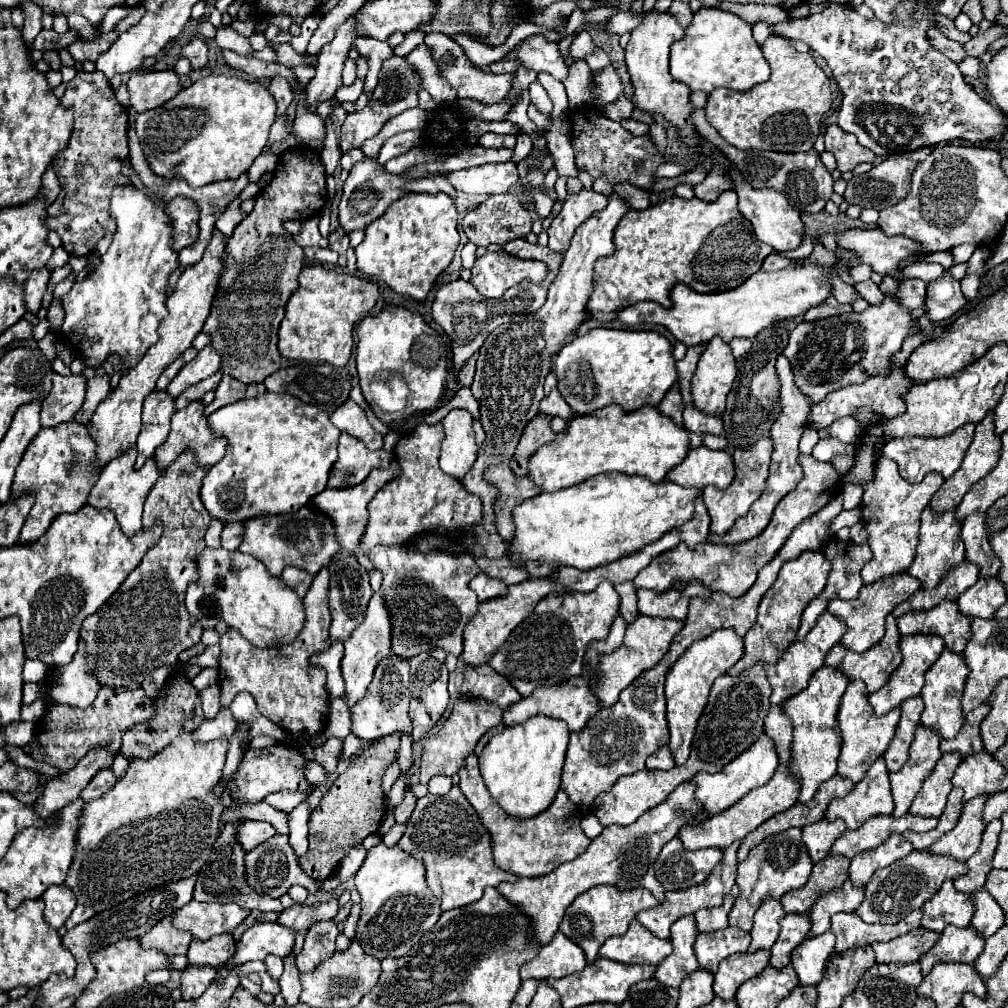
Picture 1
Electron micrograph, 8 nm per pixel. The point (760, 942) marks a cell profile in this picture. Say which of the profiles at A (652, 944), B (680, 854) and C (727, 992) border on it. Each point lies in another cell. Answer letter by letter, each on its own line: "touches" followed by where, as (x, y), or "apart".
A: apart
B: apart
C: touches (757, 950)

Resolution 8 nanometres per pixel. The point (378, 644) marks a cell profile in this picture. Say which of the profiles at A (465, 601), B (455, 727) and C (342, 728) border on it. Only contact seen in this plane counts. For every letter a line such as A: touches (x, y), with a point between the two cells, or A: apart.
A: touches (391, 618)
B: apart
C: touches (345, 701)

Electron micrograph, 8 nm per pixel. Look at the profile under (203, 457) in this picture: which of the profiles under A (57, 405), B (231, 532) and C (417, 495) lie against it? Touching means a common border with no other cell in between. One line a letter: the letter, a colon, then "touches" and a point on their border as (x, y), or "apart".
A: apart
B: apart
C: apart

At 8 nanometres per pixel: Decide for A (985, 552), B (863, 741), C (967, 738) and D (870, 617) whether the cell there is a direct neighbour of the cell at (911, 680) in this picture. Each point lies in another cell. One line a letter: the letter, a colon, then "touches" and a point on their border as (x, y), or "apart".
A: apart
B: touches (872, 709)
C: apart
D: apart

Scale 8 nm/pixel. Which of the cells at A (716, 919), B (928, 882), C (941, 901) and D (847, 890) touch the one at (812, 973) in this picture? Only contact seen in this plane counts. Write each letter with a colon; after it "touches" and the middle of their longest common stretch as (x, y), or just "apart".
A: apart
B: apart
C: apart
D: touches (817, 935)

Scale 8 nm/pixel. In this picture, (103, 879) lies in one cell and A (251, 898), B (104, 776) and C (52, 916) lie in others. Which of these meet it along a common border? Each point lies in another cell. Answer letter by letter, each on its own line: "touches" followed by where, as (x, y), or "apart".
A: touches (211, 850)
B: touches (101, 795)
C: touches (71, 890)

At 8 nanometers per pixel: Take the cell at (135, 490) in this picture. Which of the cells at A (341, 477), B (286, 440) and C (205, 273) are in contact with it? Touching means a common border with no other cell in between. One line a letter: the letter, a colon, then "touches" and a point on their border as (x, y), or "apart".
A: apart
B: apart
C: touches (116, 455)

